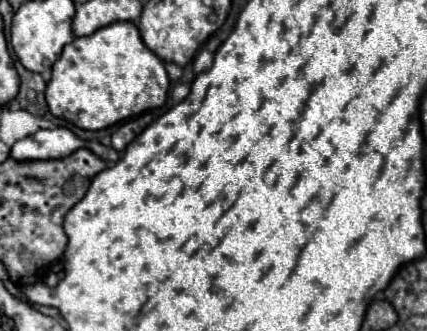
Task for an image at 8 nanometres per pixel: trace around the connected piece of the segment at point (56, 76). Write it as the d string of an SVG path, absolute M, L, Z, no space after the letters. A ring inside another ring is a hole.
M119 21L97 29L89 37L77 37L63 49L53 65L53 77L47 83L45 97L55 117L81 129L97 131L161 107L170 87L163 61L143 45L137 25Z

